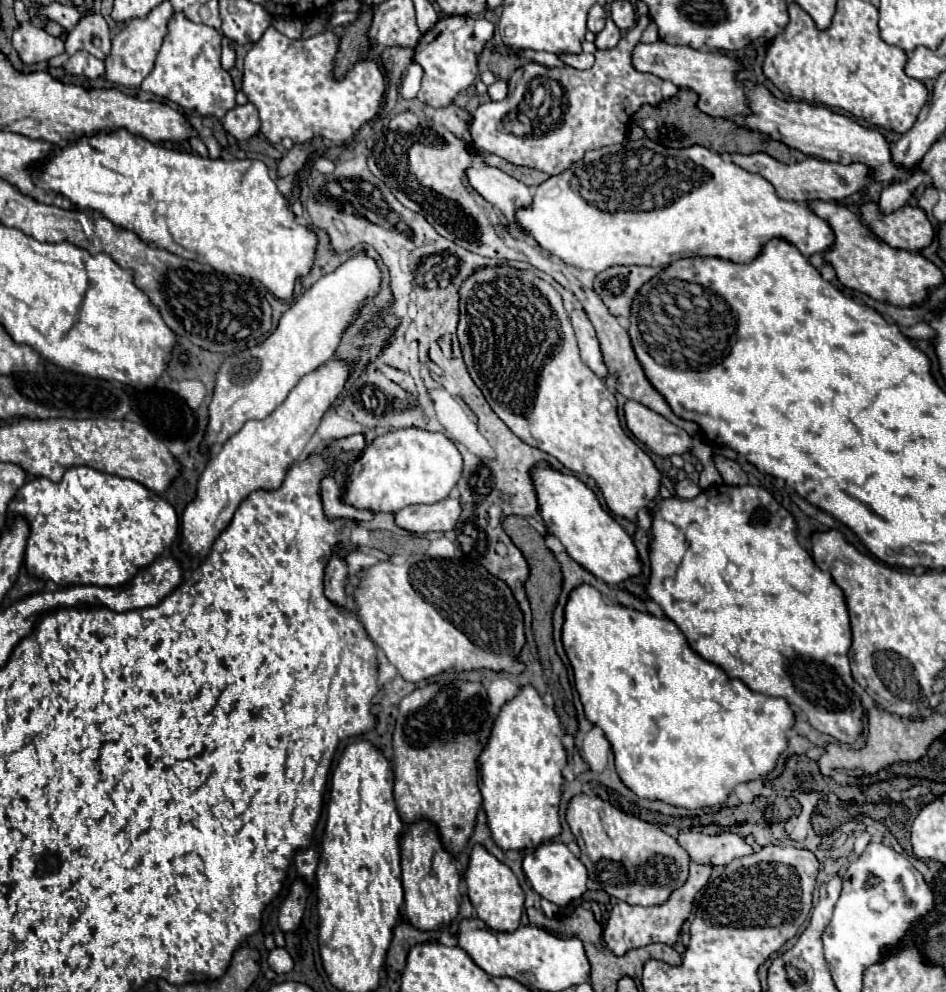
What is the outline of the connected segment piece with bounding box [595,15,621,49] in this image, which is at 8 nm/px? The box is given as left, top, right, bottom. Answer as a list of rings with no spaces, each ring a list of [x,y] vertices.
[[[607,15],[607,25],[605,25],[605,29],[597,35],[595,45],[597,45],[599,49],[603,49],[603,47],[615,47],[615,43],[619,41],[619,37],[621,37],[619,27],[613,23],[611,15]]]

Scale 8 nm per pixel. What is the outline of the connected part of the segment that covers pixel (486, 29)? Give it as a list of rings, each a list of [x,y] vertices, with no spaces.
[[[457,15],[457,17],[439,19],[437,25],[421,37],[415,49],[413,61],[419,63],[425,71],[419,99],[431,107],[445,107],[447,103],[455,99],[459,91],[469,87],[479,75],[477,57],[481,55],[481,51],[493,37],[493,29],[495,29],[493,23],[487,21],[485,17],[469,17],[469,15],[459,17]]]

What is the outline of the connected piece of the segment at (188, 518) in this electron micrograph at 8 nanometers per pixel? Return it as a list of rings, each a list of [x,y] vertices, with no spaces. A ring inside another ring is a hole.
[[[345,361],[325,363],[317,371],[305,375],[271,415],[261,421],[247,421],[241,431],[221,445],[199,477],[195,499],[183,511],[181,551],[191,557],[205,557],[219,533],[229,525],[235,509],[253,491],[275,491],[281,487],[287,471],[301,459],[303,449],[315,433],[323,413],[343,391],[349,369],[351,367]]]

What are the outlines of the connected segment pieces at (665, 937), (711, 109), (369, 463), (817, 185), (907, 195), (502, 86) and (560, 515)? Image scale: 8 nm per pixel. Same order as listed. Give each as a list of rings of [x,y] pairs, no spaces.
[[[691,861],[689,863],[689,877],[687,877],[685,885],[679,887],[679,889],[675,889],[671,893],[671,897],[665,903],[661,903],[661,905],[653,905],[653,907],[631,907],[631,905],[619,901],[613,907],[613,911],[609,915],[609,921],[605,925],[605,931],[603,931],[605,945],[615,955],[623,955],[629,949],[643,947],[643,945],[649,945],[649,943],[667,943],[667,945],[673,945],[677,941],[677,935],[679,935],[681,925],[685,923],[685,919],[691,913],[693,899],[695,899],[697,891],[707,883],[707,879],[711,877],[711,871],[713,871],[711,865],[701,865],[701,863]]]
[[[663,41],[655,43],[637,43],[633,53],[633,67],[643,73],[653,73],[665,81],[675,83],[677,87],[691,89],[699,95],[697,107],[713,117],[727,117],[727,115],[747,115],[749,107],[743,97],[741,85],[735,81],[733,73],[739,69],[739,63],[733,59],[721,55],[721,53],[711,53],[711,51],[697,51],[687,45],[669,45]]]
[[[397,429],[375,437],[361,457],[353,459],[347,467],[347,483],[343,489],[343,503],[357,509],[395,513],[407,505],[437,503],[449,497],[457,485],[463,469],[463,459],[457,447],[441,433],[423,429]]]
[[[733,153],[731,159],[741,169],[745,169],[749,173],[757,173],[763,179],[767,179],[775,187],[775,193],[779,199],[795,201],[795,203],[807,203],[813,199],[821,199],[821,201],[845,199],[845,197],[853,195],[857,189],[863,189],[865,181],[871,175],[869,167],[863,167],[861,163],[841,165],[841,163],[829,163],[829,161],[815,159],[815,157],[809,157],[809,159],[797,161],[797,163],[789,163],[789,165],[779,163],[777,159],[769,157],[767,153],[751,153],[751,155]]]
[[[913,173],[913,177],[909,177],[903,183],[891,183],[883,189],[881,197],[879,197],[879,207],[883,213],[891,213],[903,205],[907,205],[907,201],[911,199],[913,191],[917,185],[923,183],[923,173]]]
[[[497,79],[493,85],[489,85],[487,93],[489,93],[489,97],[491,97],[493,101],[501,101],[501,99],[505,99],[505,95],[507,95],[507,83],[505,83],[503,79]]]
[[[547,461],[535,463],[529,473],[537,493],[539,513],[547,525],[547,531],[565,545],[565,551],[571,559],[575,559],[579,565],[609,585],[623,583],[627,577],[641,571],[637,549],[631,537],[607,511],[603,511],[597,495],[579,477],[561,473]]]

